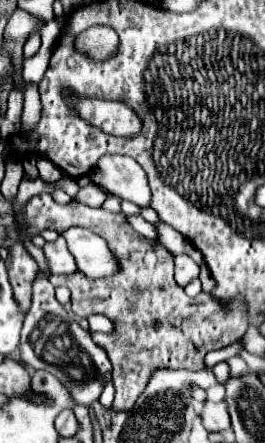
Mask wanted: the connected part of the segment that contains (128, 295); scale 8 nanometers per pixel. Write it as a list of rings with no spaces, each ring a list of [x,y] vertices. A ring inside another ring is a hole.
[[[43,193],[25,205],[25,223],[25,233],[29,237],[43,229],[65,231],[79,225],[87,227],[101,235],[111,253],[119,259],[121,267],[113,277],[90,280],[79,270],[73,274],[49,276],[54,287],[69,287],[75,315],[89,317],[91,305],[99,305],[99,313],[115,325],[113,335],[93,335],[93,341],[107,351],[109,361],[113,363],[113,383],[117,381],[113,409],[127,411],[135,405],[139,393],[143,393],[147,385],[147,377],[151,377],[151,369],[203,369],[203,357],[209,351],[235,343],[247,329],[243,297],[233,299],[229,305],[215,301],[209,293],[201,293],[193,299],[187,297],[183,287],[173,279],[173,253],[169,253],[159,241],[151,241],[135,233],[123,213],[91,209],[81,203],[59,205],[51,194]],[[147,251],[157,257],[155,263],[145,261]]]

